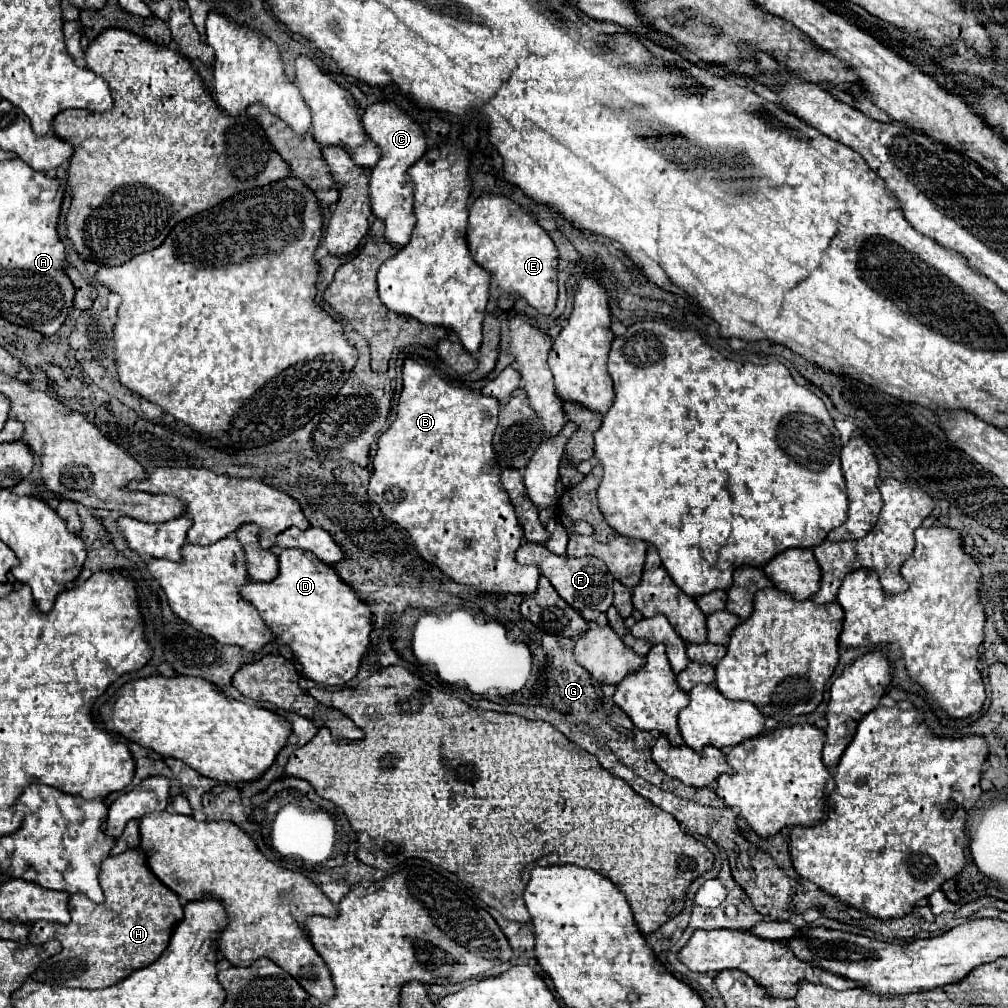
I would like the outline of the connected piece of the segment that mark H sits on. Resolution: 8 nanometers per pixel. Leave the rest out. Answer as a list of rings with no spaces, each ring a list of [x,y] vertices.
[[[136,848],[106,858],[102,862],[100,880],[106,896],[104,904],[94,904],[84,894],[72,894],[68,902],[72,920],[68,924],[32,924],[30,942],[58,940],[62,944],[62,952],[42,962],[32,974],[34,980],[70,988],[108,988],[152,964],[166,950],[174,926],[184,916],[182,904],[178,896],[150,872],[146,854]]]

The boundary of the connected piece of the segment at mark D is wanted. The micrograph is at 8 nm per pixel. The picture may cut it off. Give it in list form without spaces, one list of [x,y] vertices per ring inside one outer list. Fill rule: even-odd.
[[[282,550],[280,574],[272,582],[248,582],[242,596],[256,606],[262,620],[294,652],[302,674],[322,686],[344,686],[356,678],[368,654],[372,612],[358,594],[334,574],[332,566],[306,550]]]

